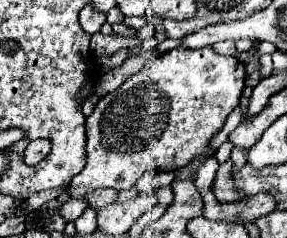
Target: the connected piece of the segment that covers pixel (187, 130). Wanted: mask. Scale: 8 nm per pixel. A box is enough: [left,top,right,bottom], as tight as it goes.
[59,47,247,221]

